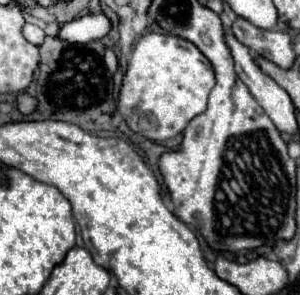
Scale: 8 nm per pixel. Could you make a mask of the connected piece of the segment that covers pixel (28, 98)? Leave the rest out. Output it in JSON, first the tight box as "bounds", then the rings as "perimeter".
{"bounds":[17,92,39,116],"perimeter":[[[23,92],[23,94],[17,96],[17,110],[19,110],[21,114],[29,116],[29,114],[33,114],[37,108],[39,108],[39,102],[37,102],[35,96],[31,96],[31,94],[27,94],[27,92]]]}

